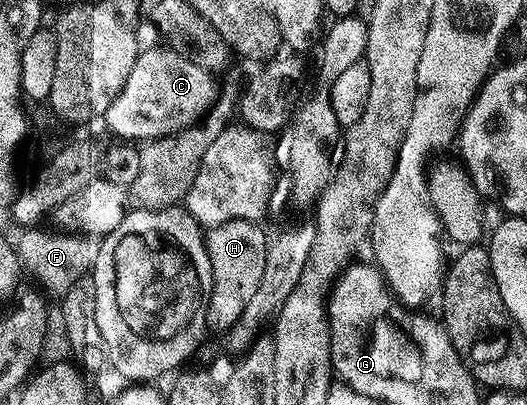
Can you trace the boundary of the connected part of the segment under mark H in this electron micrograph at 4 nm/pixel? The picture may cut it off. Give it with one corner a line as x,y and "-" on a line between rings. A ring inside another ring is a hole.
232,220
211,227
205,233
208,258
214,271
212,290
206,302
206,323
211,329
233,328
264,278
268,236
261,226
261,223
252,220

